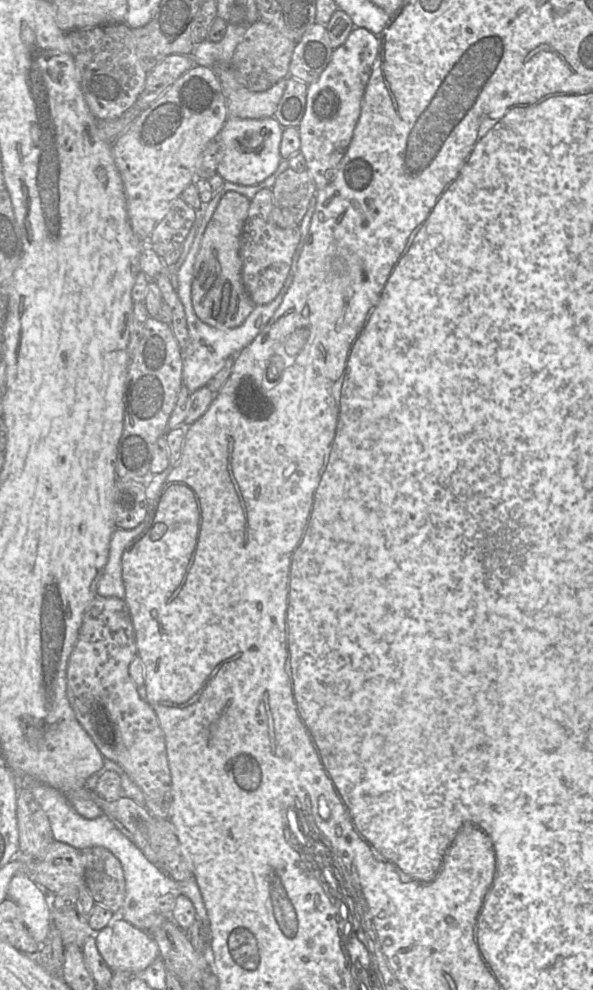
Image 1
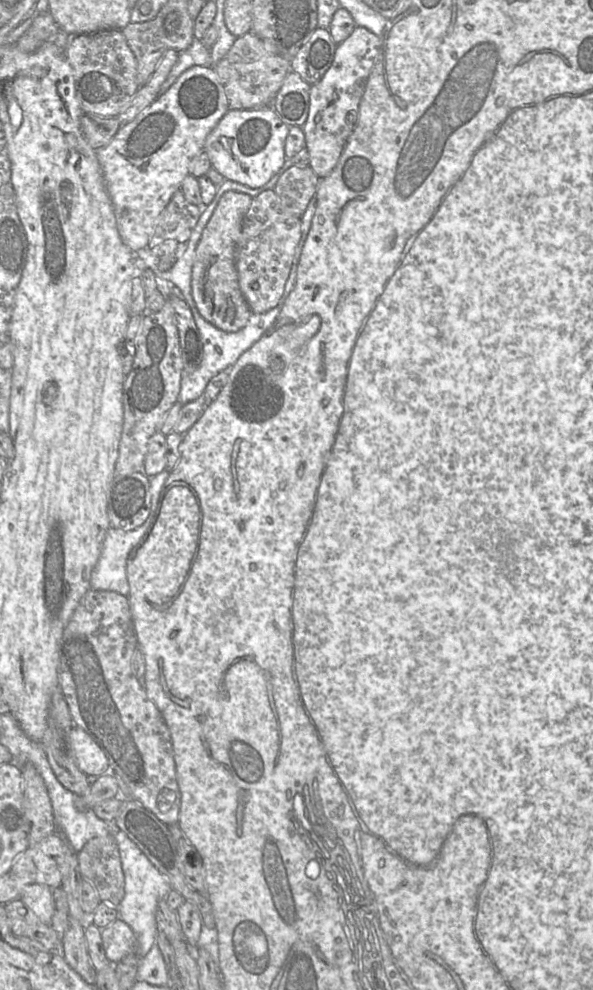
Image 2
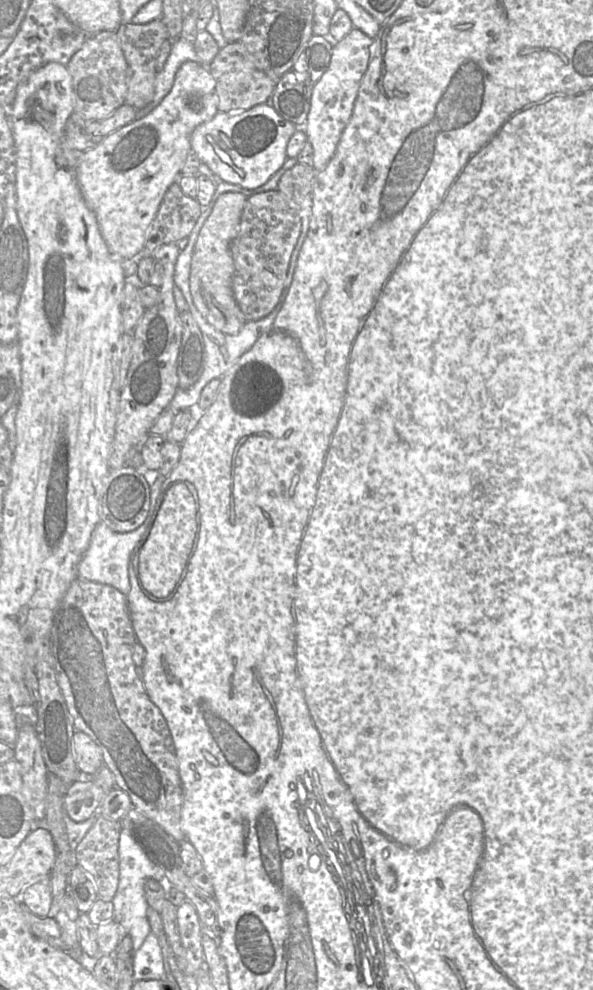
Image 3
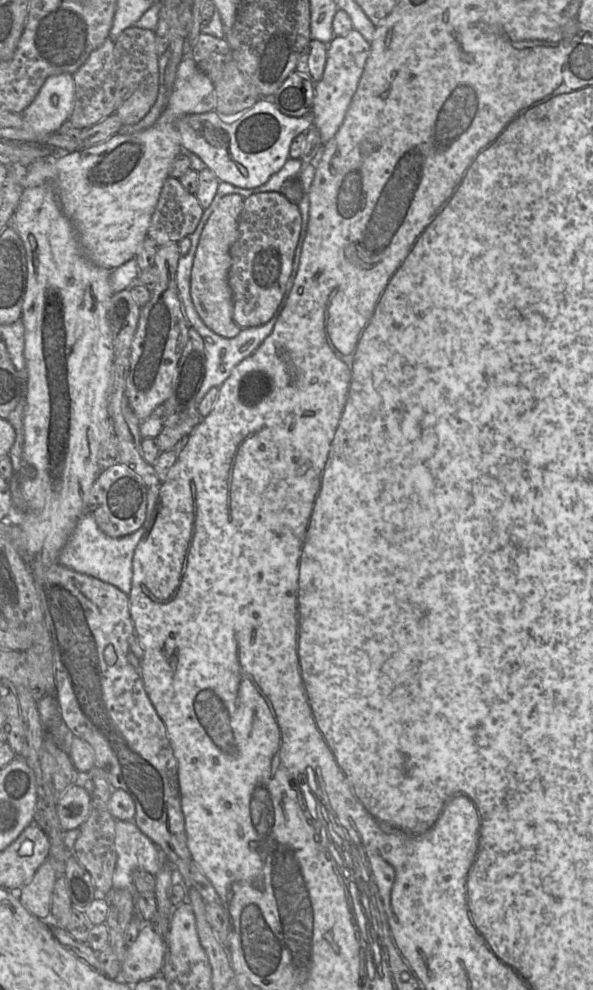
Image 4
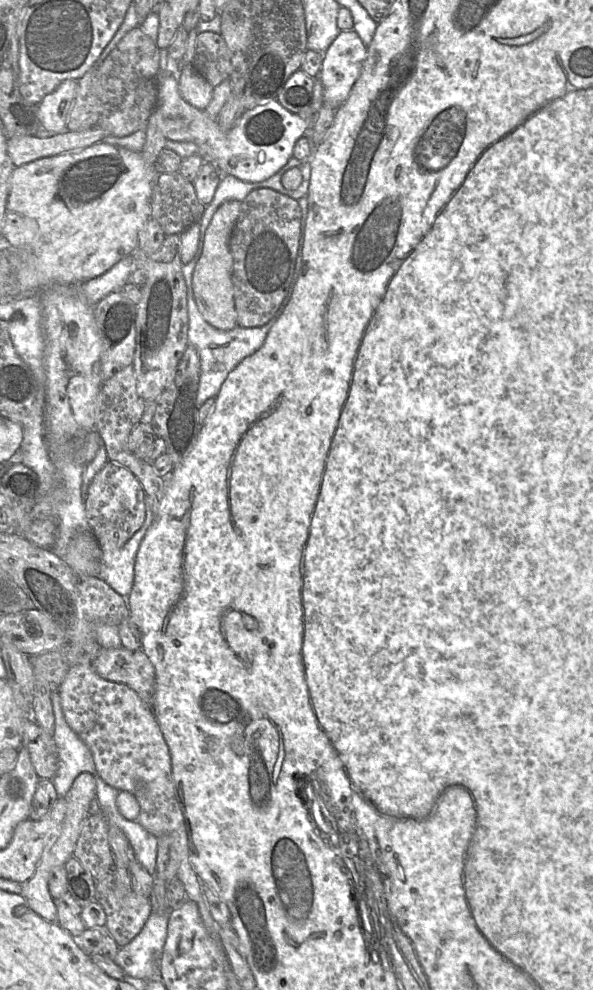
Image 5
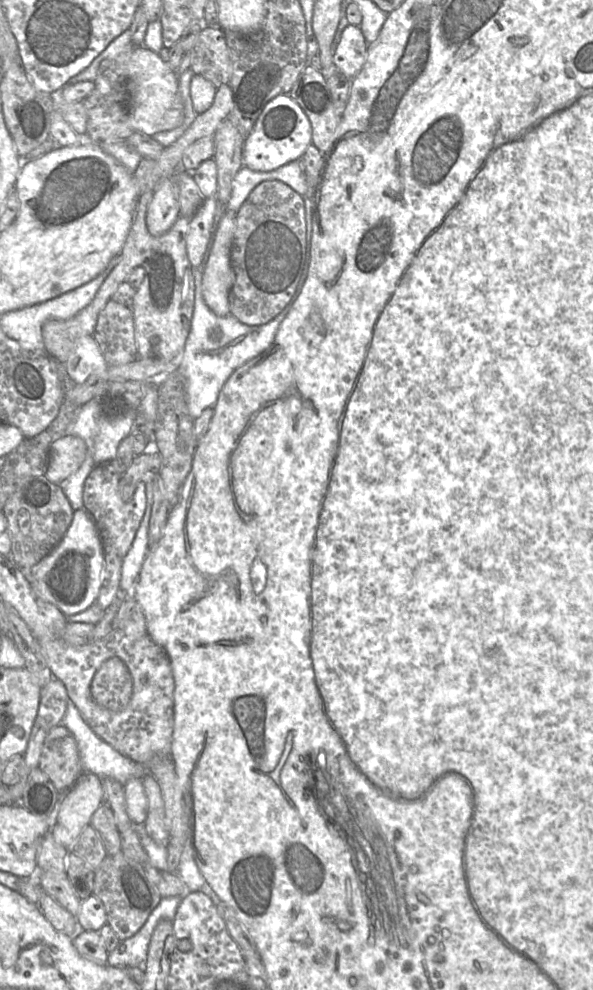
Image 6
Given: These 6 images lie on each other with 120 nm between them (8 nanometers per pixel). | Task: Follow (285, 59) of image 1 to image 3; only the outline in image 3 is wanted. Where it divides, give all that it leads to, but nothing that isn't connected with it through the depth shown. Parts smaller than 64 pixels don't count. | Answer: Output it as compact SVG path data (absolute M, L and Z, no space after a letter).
M241 41L229 42L221 48L208 69L216 82L219 112L248 110L262 103L271 104L271 97L277 81L271 79L263 70L258 68L254 62L254 57Z

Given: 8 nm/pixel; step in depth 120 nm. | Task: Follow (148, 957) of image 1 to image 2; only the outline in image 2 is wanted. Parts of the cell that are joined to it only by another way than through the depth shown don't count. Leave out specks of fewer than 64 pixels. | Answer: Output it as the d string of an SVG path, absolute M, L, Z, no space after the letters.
M119 918L101 929L101 938L105 955L113 965L136 953L136 936L130 926Z

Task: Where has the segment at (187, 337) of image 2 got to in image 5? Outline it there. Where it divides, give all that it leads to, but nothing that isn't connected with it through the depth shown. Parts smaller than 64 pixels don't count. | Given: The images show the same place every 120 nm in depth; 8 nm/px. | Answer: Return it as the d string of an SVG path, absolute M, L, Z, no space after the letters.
M188 344L178 364L174 379L155 401L156 411L150 424L152 425L154 435L165 441L166 454L170 456L174 468L191 452L201 430L199 408L197 407L200 375L201 366L197 348Z

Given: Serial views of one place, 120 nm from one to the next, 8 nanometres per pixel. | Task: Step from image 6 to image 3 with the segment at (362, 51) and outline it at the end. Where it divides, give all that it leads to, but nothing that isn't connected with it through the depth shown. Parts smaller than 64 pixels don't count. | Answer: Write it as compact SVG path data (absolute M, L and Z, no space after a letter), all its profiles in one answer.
M355 27L340 41L329 34L324 37L333 47L331 61L328 69L313 85L310 110L304 125L307 140L313 147L312 166L316 172L325 169L333 158L353 115L358 91L372 57L374 42L374 39Z

